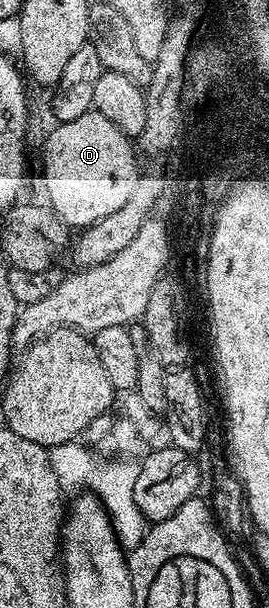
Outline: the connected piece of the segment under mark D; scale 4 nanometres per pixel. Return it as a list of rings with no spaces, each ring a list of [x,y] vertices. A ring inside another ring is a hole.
[[[94,109],[87,111],[77,121],[59,123],[47,135],[43,143],[43,187],[47,190],[46,202],[52,211],[71,229],[91,227],[97,221],[117,213],[129,197],[133,197],[135,188],[141,182],[139,167],[135,164],[136,148],[131,148],[132,140],[118,131],[113,121],[105,121],[101,113]]]

